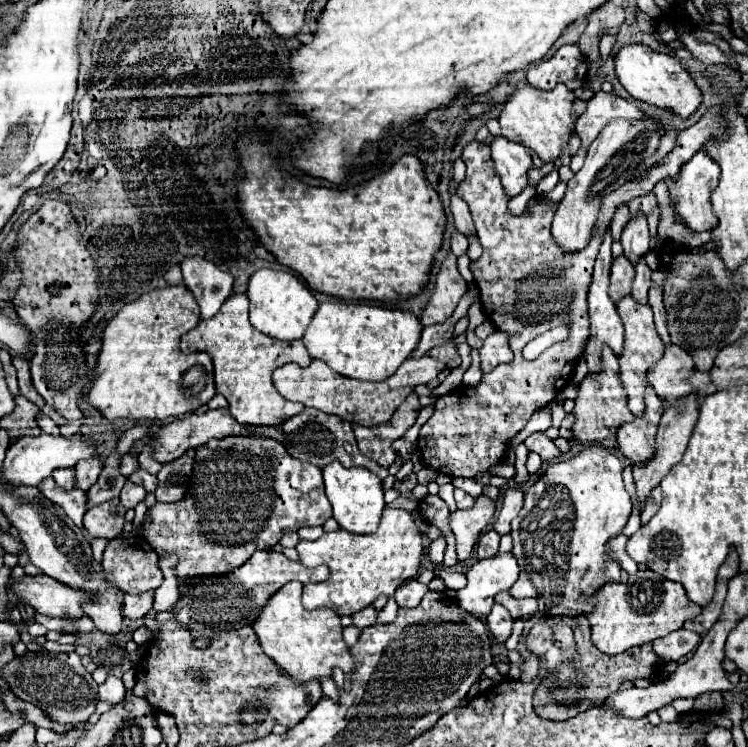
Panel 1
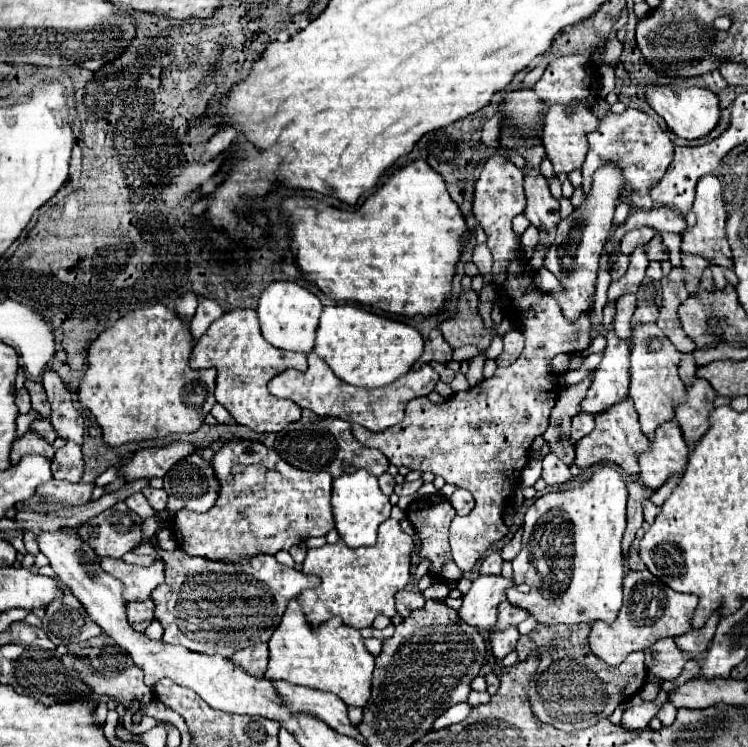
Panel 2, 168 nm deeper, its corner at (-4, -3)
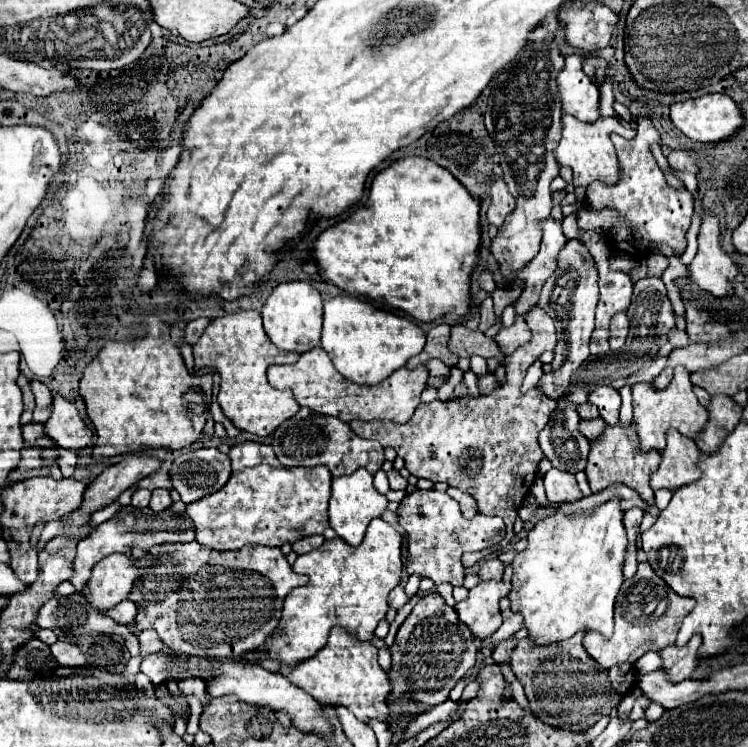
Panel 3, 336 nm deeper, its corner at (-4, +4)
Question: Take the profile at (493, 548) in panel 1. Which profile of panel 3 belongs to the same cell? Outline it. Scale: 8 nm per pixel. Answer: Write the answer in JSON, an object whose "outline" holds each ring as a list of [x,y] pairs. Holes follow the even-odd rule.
{"outline":[[[489,558],[483,562],[483,566],[479,568],[479,578],[481,580],[499,580],[503,576],[503,562],[499,558]]]}

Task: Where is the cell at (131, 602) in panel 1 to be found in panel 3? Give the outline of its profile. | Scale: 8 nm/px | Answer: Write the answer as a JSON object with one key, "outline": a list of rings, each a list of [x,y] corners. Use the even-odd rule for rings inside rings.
{"outline":[[[125,600],[125,602],[119,602],[117,606],[109,608],[105,614],[111,616],[119,624],[133,624],[133,620],[137,616],[137,604],[133,600]]]}

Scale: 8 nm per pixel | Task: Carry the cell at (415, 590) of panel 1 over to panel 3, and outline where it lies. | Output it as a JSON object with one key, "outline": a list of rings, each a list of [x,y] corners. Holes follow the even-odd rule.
{"outline":[[[395,586],[395,588],[391,590],[391,594],[389,594],[389,606],[391,606],[393,610],[399,610],[399,608],[405,606],[407,602],[409,602],[409,596],[405,594],[403,586]]]}

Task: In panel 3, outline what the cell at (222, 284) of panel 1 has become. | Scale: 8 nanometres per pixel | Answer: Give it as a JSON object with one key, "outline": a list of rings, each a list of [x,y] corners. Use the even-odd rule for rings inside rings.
{"outline":[[[197,318],[197,320],[191,320],[191,322],[187,324],[187,328],[185,328],[185,340],[187,340],[189,344],[195,344],[195,342],[199,340],[199,336],[203,334],[203,330],[207,328],[209,322],[211,322],[209,318]]]}

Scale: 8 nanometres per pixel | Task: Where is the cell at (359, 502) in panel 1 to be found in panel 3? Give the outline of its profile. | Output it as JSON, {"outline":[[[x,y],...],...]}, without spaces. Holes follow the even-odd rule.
{"outline":[[[355,470],[349,476],[333,478],[331,500],[329,500],[329,524],[339,538],[343,538],[351,546],[357,546],[363,540],[369,522],[381,516],[387,510],[387,504],[389,500],[375,490],[373,476],[369,474],[369,470]]]}

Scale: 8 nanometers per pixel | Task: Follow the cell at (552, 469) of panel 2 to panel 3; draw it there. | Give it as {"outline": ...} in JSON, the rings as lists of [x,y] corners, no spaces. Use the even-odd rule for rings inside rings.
{"outline":[[[551,468],[545,476],[545,492],[549,502],[553,504],[561,504],[561,502],[573,502],[579,500],[583,494],[575,482],[575,476],[571,472],[563,472],[563,470],[555,470]]]}

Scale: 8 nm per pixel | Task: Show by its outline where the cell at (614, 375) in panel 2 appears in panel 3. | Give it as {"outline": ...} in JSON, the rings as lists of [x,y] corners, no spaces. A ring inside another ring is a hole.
{"outline":[[[597,386],[597,388],[589,394],[589,402],[599,408],[601,418],[603,418],[607,424],[619,422],[621,396],[619,396],[619,390],[617,390],[617,388],[613,388],[613,386]]]}

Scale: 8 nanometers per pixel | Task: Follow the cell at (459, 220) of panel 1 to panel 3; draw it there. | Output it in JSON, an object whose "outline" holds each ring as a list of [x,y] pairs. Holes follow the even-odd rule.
{"outline":[[[487,294],[487,298],[481,304],[481,320],[479,320],[479,330],[485,332],[487,328],[491,328],[495,322],[495,314],[493,314],[493,298],[491,294]]]}

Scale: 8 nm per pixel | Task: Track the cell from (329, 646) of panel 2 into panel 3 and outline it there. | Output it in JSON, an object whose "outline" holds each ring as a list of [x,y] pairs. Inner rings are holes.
{"outline":[[[335,626],[329,634],[327,646],[323,646],[313,658],[307,658],[289,668],[289,664],[279,662],[279,672],[289,678],[291,684],[303,688],[317,702],[323,704],[341,704],[347,706],[357,718],[367,722],[369,718],[385,720],[387,710],[387,694],[391,692],[387,672],[377,664],[377,648],[371,642],[357,640],[351,632],[341,626]]]}

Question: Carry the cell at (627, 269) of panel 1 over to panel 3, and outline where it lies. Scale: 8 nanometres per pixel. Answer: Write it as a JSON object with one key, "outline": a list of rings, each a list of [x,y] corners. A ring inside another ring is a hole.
{"outline":[[[621,312],[621,314],[617,314],[617,316],[611,318],[609,332],[611,332],[611,336],[609,336],[611,350],[619,350],[625,344],[625,338],[629,334],[629,318],[627,318],[627,312]]]}

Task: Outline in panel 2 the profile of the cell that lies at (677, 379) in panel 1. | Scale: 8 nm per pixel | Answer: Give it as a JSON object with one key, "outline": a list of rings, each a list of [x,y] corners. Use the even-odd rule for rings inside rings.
{"outline":[[[695,379],[693,385],[687,389],[687,403],[679,405],[677,413],[675,413],[675,419],[677,419],[677,423],[679,423],[681,431],[683,431],[685,441],[697,443],[701,439],[701,435],[705,435],[705,431],[709,431],[709,427],[711,427],[709,415],[715,409],[715,405],[713,405],[715,397],[717,397],[717,393],[713,391],[713,387],[705,379]]]}

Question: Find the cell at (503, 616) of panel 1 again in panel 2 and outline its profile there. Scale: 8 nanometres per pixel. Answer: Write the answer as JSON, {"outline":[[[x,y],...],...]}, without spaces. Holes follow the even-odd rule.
{"outline":[[[507,629],[505,633],[491,633],[491,649],[497,659],[503,659],[507,653],[515,649],[515,643],[519,639],[517,629]]]}

